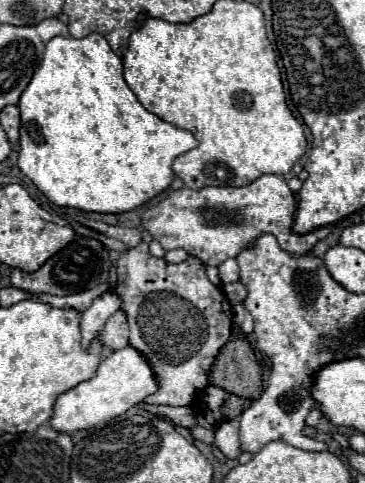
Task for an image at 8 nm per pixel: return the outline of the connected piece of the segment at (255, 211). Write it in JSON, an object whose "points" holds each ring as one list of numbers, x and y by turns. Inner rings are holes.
{"points":[[264,174,258,180,240,188,226,186,202,190,174,190,172,196,164,198,160,204,146,210,146,214,142,216,142,224,152,234,152,238,162,244,164,250,184,248,190,256,196,256,204,264,218,266,226,258,238,256,242,248,252,246,252,242,262,232,274,234,278,238,280,248,296,256,308,254,318,240,330,234,328,226,316,228,308,234,294,234,294,214,296,200,286,180,282,176]]}

